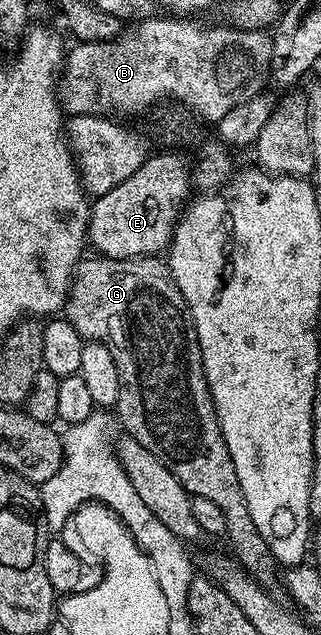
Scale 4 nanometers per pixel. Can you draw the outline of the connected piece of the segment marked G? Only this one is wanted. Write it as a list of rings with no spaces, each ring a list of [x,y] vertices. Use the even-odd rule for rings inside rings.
[[[156,256],[126,260],[85,257],[72,275],[66,317],[89,343],[101,342],[116,365],[116,382],[120,387],[116,390],[115,417],[118,422],[120,417],[123,433],[138,440],[146,452],[154,452],[154,456],[158,456],[158,460],[174,472],[193,498],[205,498],[222,508],[226,516],[226,542],[232,545],[235,561],[257,582],[268,584],[272,573],[278,570],[278,563],[270,548],[266,548],[262,532],[254,528],[250,508],[246,508],[246,496],[242,496],[242,484],[238,484],[238,472],[234,472],[234,460],[230,460],[230,448],[226,448],[212,393],[204,375],[196,325],[167,261]]]

